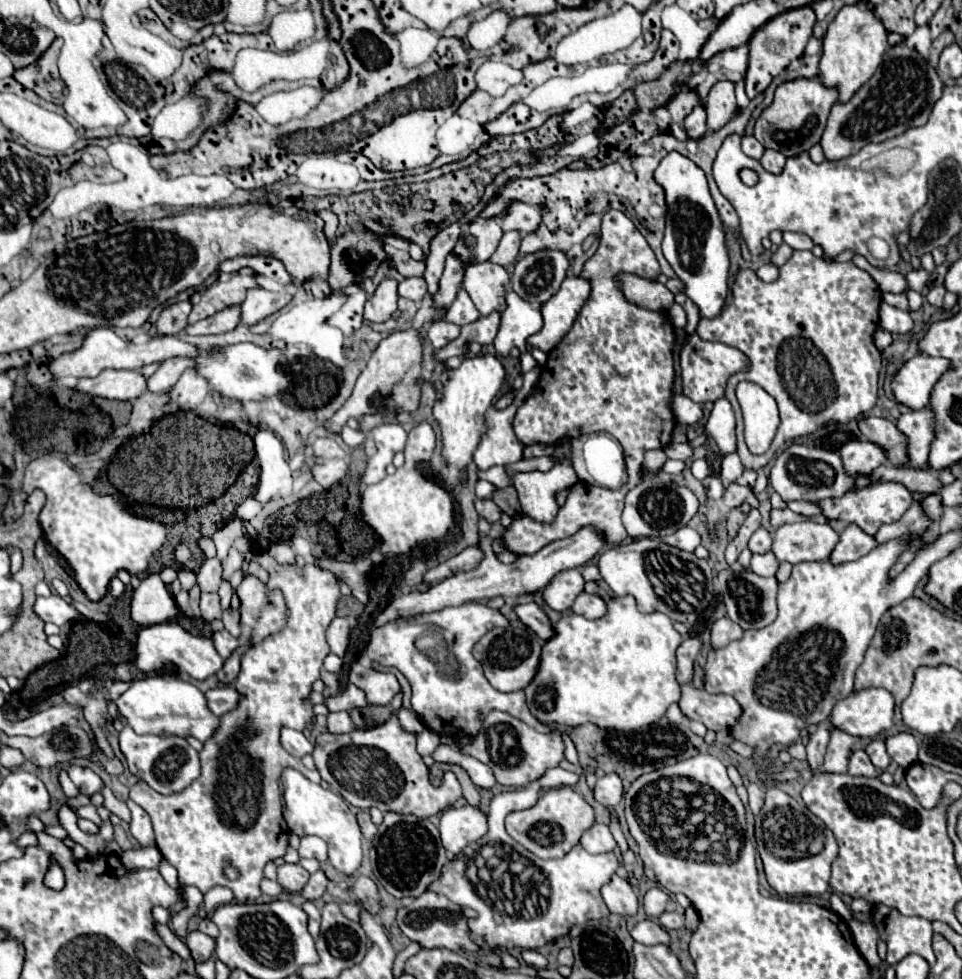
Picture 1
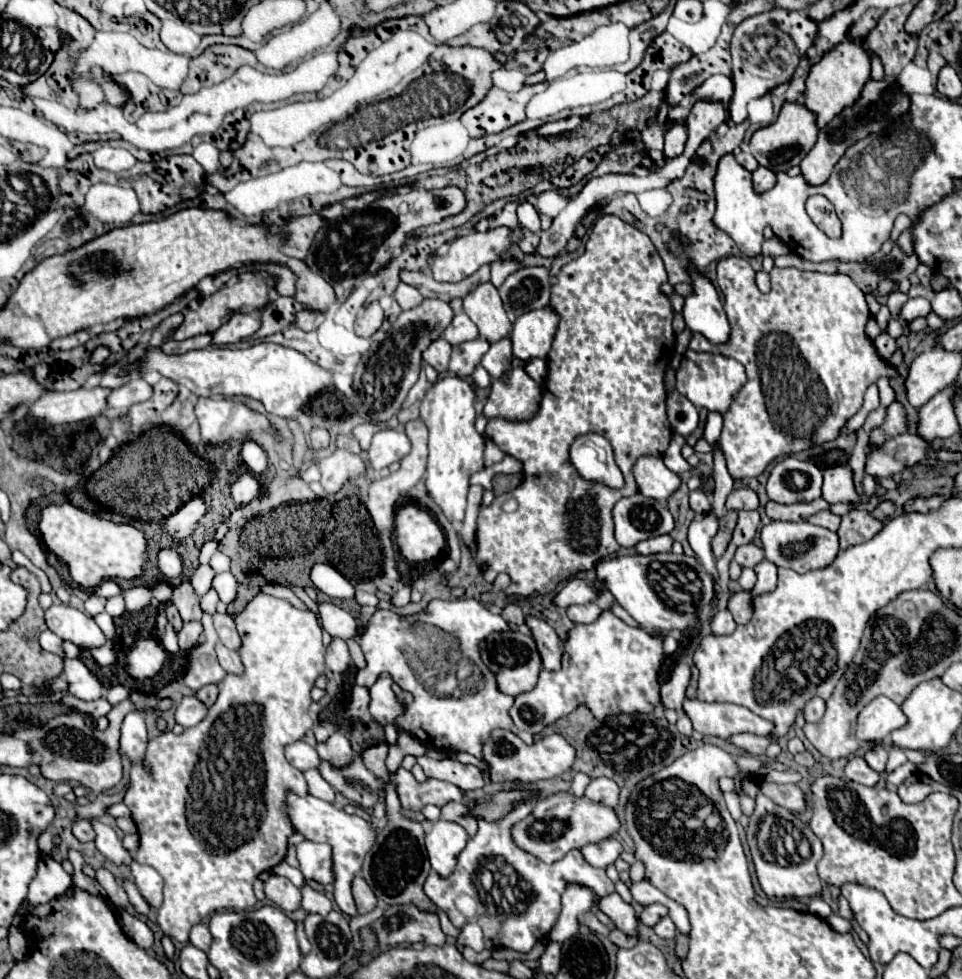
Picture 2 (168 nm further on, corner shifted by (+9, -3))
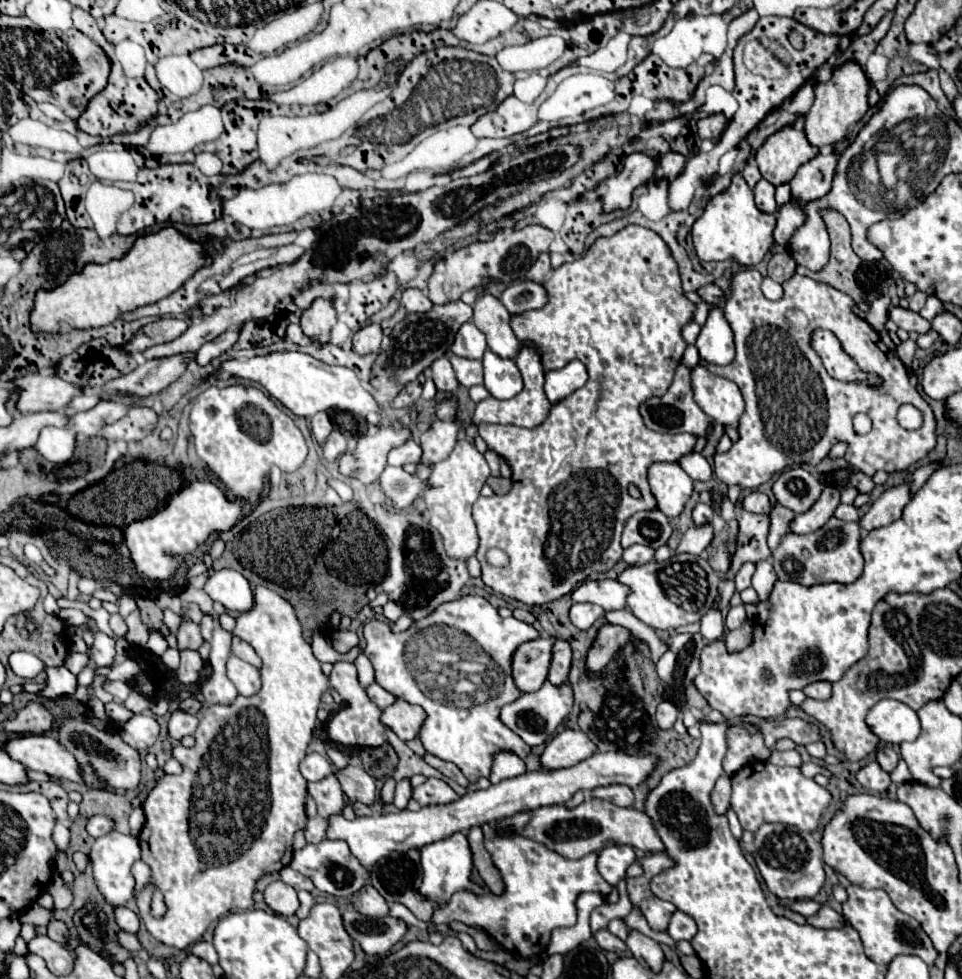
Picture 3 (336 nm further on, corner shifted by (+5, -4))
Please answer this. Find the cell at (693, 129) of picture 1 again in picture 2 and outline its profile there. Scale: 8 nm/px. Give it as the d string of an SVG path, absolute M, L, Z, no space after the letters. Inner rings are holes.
M672 125L664 135L664 157L678 157L684 151L688 139L686 125Z

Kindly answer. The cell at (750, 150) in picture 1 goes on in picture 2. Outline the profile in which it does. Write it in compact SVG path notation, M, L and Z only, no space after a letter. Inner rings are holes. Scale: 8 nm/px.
M742 147L736 149L736 151L734 151L734 157L736 157L736 161L738 161L746 171L750 171L750 173L758 167L758 161L754 159L754 155L752 155L748 149L742 149Z

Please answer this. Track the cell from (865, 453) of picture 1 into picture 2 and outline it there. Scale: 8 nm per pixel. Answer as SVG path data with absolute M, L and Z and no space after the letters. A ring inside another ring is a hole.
M836 465L824 471L824 485L822 485L822 499L830 505L834 503L860 503L860 497L852 483L852 471L848 465Z

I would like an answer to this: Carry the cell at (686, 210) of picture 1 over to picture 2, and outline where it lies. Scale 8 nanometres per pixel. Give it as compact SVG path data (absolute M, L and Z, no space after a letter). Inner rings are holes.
M692 273L692 287L694 295L686 297L686 305L682 311L686 327L694 333L704 335L714 345L728 341L730 325L722 301L710 279L700 273Z

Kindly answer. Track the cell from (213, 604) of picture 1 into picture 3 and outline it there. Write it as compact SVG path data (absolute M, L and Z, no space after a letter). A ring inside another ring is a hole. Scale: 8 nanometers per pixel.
M180 650L180 668L176 670L178 680L182 684L196 684L200 678L200 670L202 670L202 658L198 654L198 650Z

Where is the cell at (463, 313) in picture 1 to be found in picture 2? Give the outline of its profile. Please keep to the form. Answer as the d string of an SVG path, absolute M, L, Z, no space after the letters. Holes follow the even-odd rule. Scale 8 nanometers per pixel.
M458 313L454 315L452 323L448 325L448 329L444 331L444 339L450 345L460 345L464 341L472 341L478 337L478 329L476 325L470 321L470 317L466 313Z

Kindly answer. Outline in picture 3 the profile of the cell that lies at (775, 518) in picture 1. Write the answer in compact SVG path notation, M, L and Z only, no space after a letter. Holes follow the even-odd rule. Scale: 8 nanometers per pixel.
M840 504L836 510L834 510L834 516L844 520L844 522L856 522L860 518L858 510L852 506L852 504Z

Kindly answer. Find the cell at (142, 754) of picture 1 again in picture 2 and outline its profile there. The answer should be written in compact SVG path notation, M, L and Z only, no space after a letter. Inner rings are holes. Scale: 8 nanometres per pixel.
M132 711L122 721L120 749L124 755L130 757L132 763L138 763L144 759L146 745L148 745L148 731L144 723L144 715L138 711Z

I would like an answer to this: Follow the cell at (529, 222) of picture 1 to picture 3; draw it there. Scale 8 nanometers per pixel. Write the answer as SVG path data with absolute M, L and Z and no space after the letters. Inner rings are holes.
M542 252L540 256L538 256L538 260L530 266L530 270L526 272L526 276L530 278L530 280L534 280L534 282L544 282L544 278L546 278L546 274L550 272L552 268L550 268L550 256L546 254L546 252Z

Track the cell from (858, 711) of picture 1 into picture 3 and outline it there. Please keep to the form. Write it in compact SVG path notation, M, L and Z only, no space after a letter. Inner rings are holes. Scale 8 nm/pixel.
M880 700L874 704L866 716L866 724L884 744L916 740L920 734L916 712L898 700Z

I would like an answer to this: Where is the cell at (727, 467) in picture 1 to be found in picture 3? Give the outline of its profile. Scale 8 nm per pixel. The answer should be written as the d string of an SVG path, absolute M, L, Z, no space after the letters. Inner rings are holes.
M714 604L710 608L710 612L700 620L700 632L708 642L724 636L724 616L722 616L718 604Z

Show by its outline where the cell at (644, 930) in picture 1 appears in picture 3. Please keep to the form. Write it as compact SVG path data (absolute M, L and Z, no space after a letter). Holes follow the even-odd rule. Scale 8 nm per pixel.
M608 928L598 930L598 932L594 934L594 938L596 938L596 942L600 944L600 948L604 948L604 950L612 950L612 952L624 952L624 950L626 950L626 944L624 944L618 936L614 936Z

